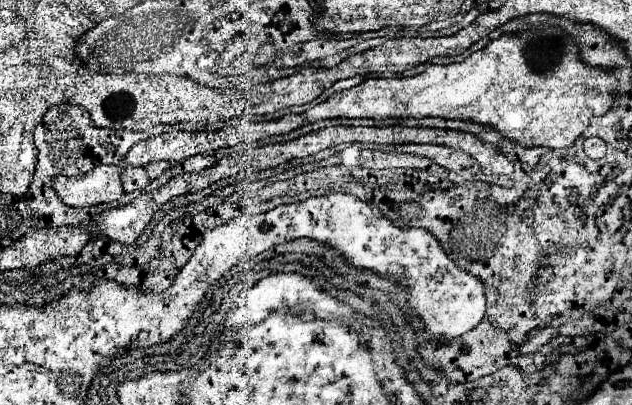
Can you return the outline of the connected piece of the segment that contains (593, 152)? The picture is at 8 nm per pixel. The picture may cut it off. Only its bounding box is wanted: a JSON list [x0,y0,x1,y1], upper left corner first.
[585,138,607,160]

